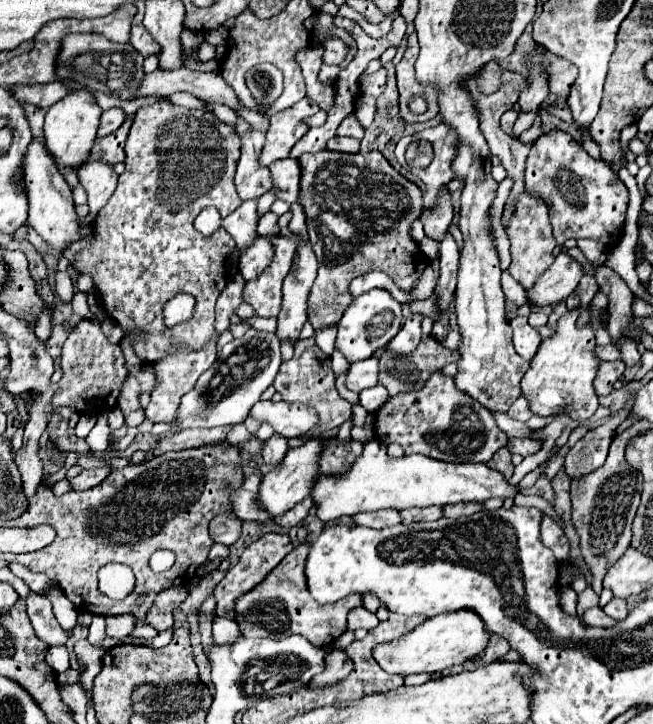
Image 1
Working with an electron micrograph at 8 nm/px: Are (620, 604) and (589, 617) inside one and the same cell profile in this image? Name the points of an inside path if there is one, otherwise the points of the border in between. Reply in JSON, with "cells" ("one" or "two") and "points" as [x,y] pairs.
{"cells":"two","points":[[603,609],[604,613],[606,613],[608,617],[620,621]]}

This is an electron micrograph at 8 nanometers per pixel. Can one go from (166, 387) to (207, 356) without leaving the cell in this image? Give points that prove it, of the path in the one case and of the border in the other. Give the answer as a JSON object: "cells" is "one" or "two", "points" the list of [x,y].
{"cells":"one","points":[[183,364]]}

